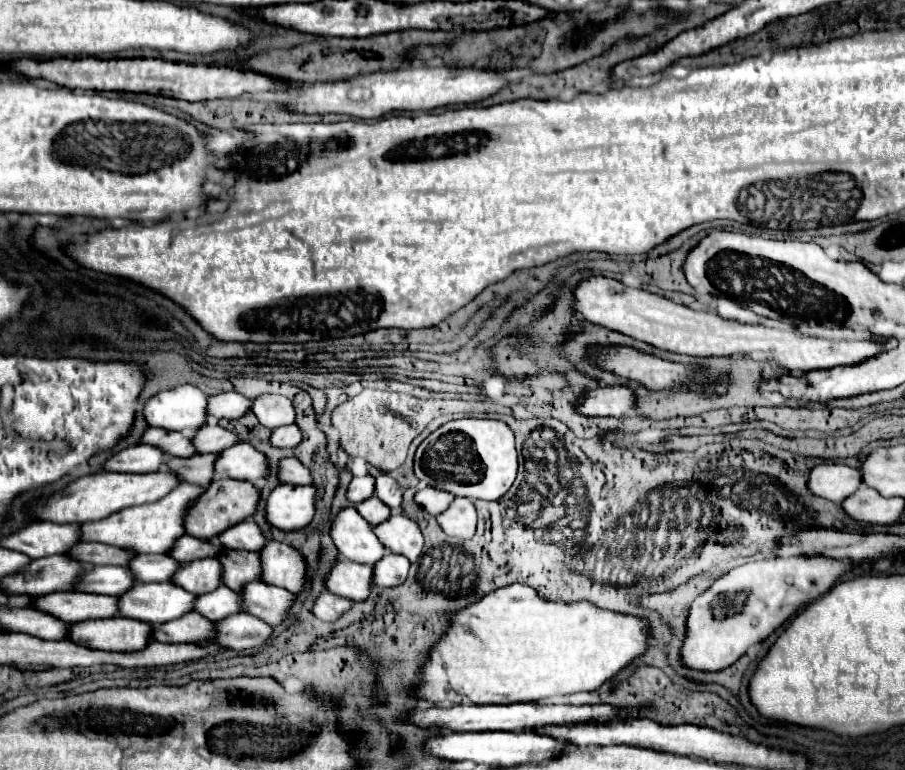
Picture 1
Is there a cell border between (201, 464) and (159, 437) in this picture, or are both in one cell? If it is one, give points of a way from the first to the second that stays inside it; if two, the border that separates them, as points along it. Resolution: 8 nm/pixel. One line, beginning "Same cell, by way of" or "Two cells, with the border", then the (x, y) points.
Two cells, with the border (168, 458), (178, 457), (181, 459), (188, 459), (193, 458), (193, 455), (198, 455), (199, 453)

